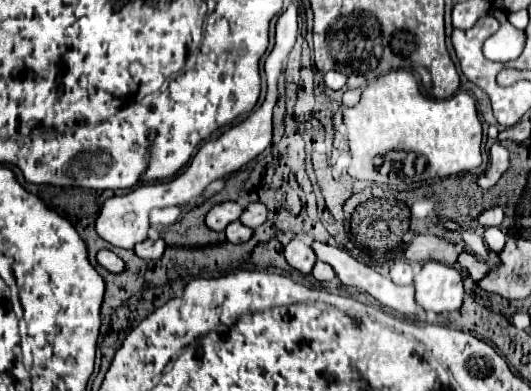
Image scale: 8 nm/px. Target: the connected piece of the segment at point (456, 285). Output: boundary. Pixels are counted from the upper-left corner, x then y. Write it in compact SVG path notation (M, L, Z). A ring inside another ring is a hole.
M437 261L423 263L415 275L415 301L425 311L449 313L463 303L463 283L457 269L441 265Z

